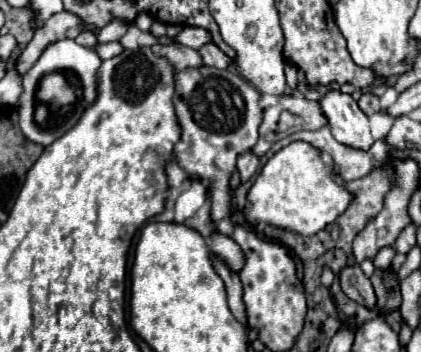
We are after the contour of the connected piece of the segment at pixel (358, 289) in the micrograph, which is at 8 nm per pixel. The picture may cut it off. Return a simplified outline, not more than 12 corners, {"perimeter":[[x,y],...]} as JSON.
{"perimeter":[[359,265],[341,271],[343,293],[365,305],[377,307],[371,281]]}

